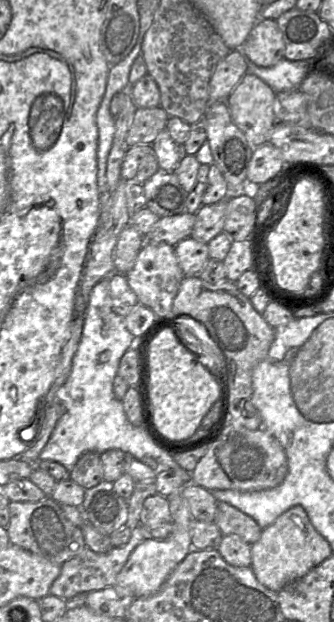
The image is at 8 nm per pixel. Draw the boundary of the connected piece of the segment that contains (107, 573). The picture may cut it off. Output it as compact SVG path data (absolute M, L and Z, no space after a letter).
M139 525L133 527L130 539L124 546L112 547L107 553L95 553L86 546L81 553L61 566L61 572L52 583L49 594L69 601L79 595L87 595L90 592L114 586L116 577L126 564L130 554L144 539L144 528Z

